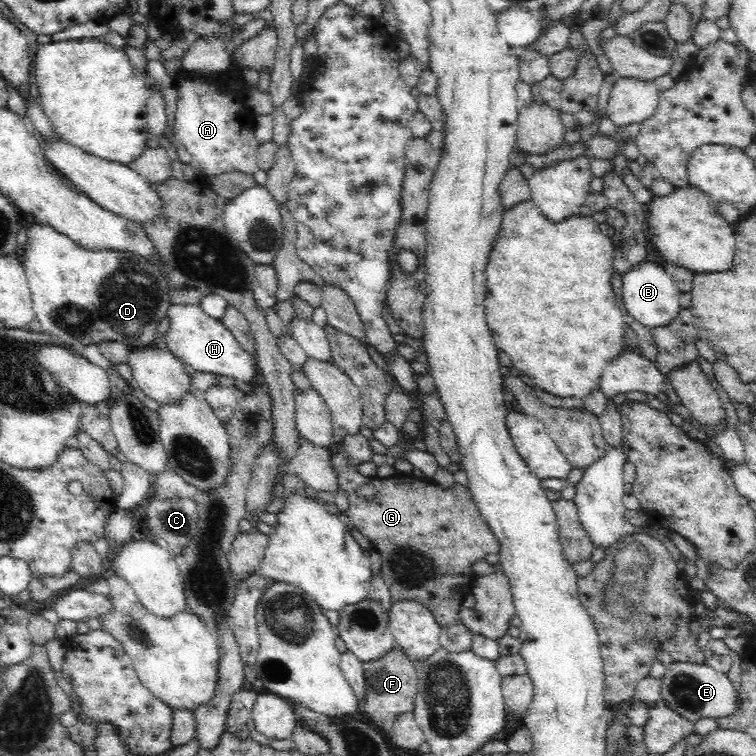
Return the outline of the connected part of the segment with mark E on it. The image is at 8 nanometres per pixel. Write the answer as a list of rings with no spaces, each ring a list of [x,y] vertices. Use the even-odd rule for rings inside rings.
[[[673,662],[661,678],[663,704],[692,724],[700,718],[726,718],[738,710],[738,692],[727,674],[720,673],[705,662]]]

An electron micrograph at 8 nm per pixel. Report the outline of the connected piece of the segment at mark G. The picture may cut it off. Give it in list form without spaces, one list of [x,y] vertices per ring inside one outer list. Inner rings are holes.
[[[334,448],[331,454],[330,464],[336,473],[339,489],[348,497],[348,508],[344,514],[381,554],[381,575],[390,588],[393,602],[414,601],[424,606],[434,615],[442,629],[452,624],[463,624],[460,604],[466,596],[473,593],[477,577],[474,572],[475,566],[487,554],[498,552],[498,541],[480,517],[474,501],[470,498],[468,487],[456,484],[450,490],[444,490],[432,481],[423,480],[412,473],[396,472],[390,477],[364,477],[346,453]],[[366,484],[372,484],[376,488],[376,494],[372,498],[364,498],[358,492],[360,486]]]

